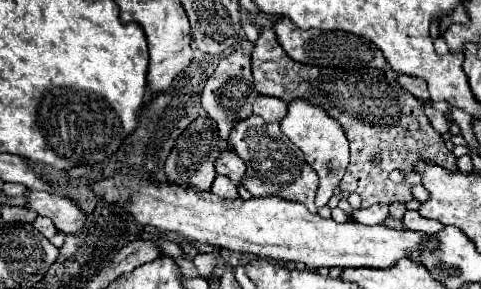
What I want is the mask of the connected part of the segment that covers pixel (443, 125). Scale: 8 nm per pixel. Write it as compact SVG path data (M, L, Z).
M425 107L425 115L429 117L431 125L433 125L439 133L447 133L447 131L449 131L449 121L443 117L443 113L439 113L439 111L433 109L433 107Z

